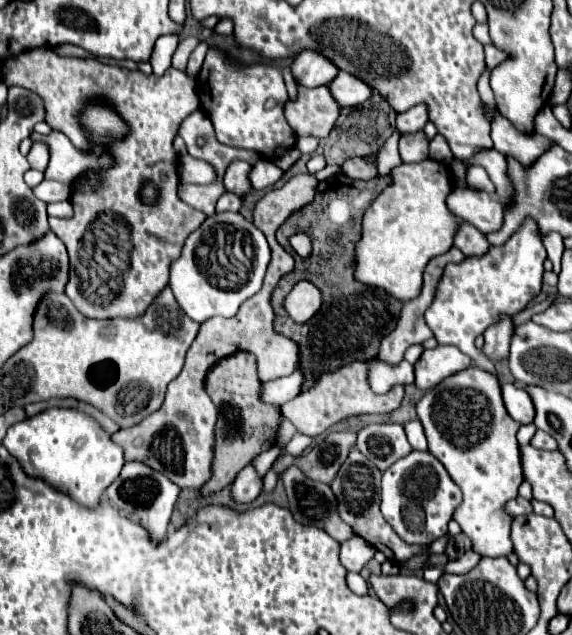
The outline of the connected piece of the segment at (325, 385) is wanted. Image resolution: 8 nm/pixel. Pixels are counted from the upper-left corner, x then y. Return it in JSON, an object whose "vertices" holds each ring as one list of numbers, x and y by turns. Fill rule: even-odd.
{"vertices":[[355,361,349,363,345,367,341,367,339,371,331,371,331,373,323,373,315,385,303,393,299,393,295,399,291,399,289,403,285,403,281,407,283,415,295,425,291,427,291,423,283,417,283,425,279,429,277,435,277,443,285,445,289,443,289,439,295,435,295,429,303,435,309,437,317,437,323,431,327,431,333,423,351,417,351,415,361,415,361,413,391,413,401,405,403,399,403,387,397,385,393,389,389,389,385,395,377,395,371,391,371,387,367,387,367,369,369,363,367,361],[401,389,401,393,399,393],[397,391,397,393,395,393]]}

